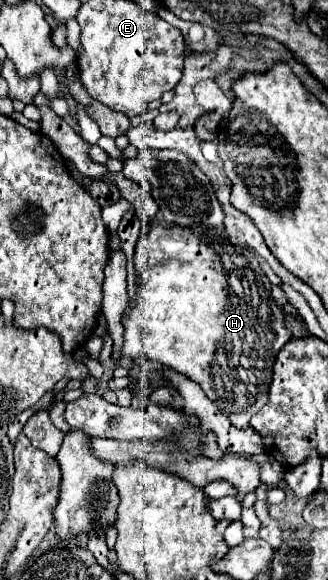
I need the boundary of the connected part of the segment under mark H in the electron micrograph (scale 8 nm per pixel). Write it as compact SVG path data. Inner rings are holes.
M150 223L146 237L142 237L136 245L136 269L140 289L130 317L122 319L122 353L132 359L144 355L196 381L204 389L206 397L220 407L228 407L230 403L230 423L238 429L246 429L250 425L250 417L258 413L268 401L272 363L276 361L280 347L284 347L284 343L288 343L288 339L292 337L290 331L284 327L284 311L274 303L270 295L272 285L262 273L256 257L246 247L234 245L224 229L184 229L178 225L166 227ZM230 273L242 279L242 287L236 291L230 287Z

